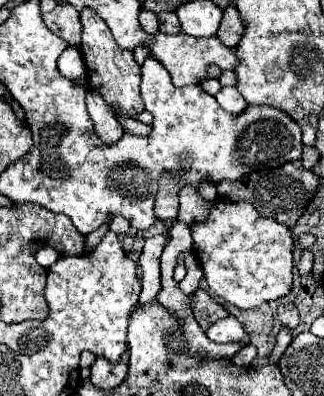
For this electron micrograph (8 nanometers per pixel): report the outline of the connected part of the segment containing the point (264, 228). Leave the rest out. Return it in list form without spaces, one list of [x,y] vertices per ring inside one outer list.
[[[218,197],[206,223],[192,229],[194,255],[198,257],[212,293],[240,309],[252,309],[284,297],[292,289],[292,247],[288,227],[260,217],[250,203],[234,203]]]

